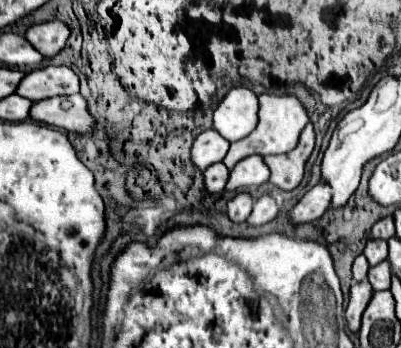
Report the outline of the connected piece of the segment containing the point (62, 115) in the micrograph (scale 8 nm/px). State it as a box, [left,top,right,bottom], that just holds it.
[30,94,96,134]

